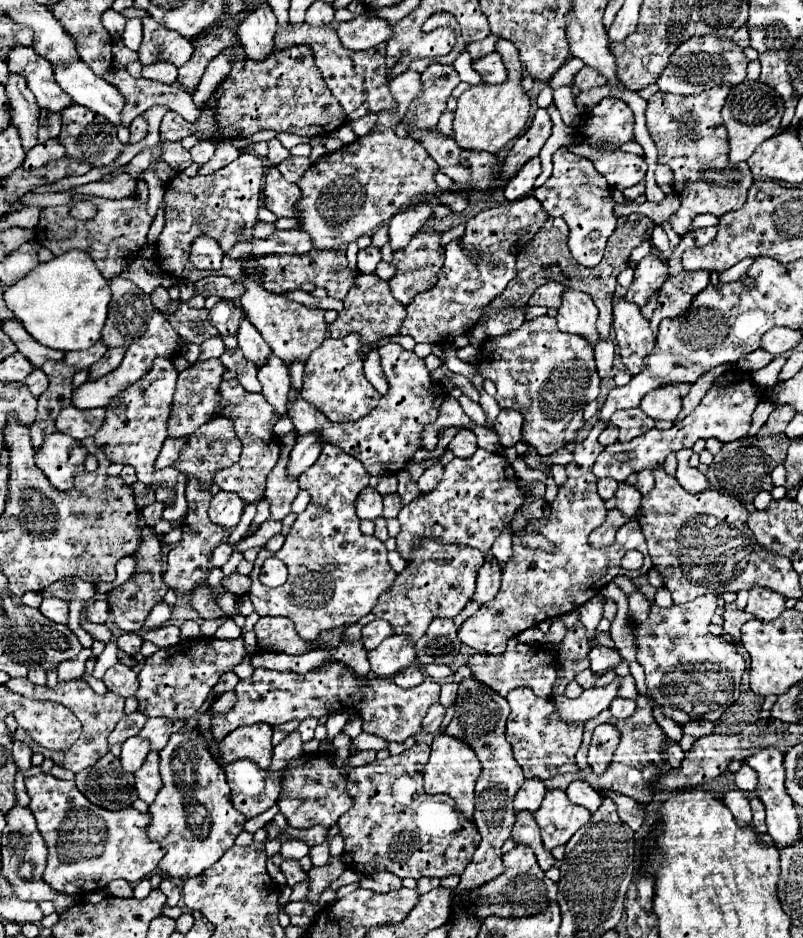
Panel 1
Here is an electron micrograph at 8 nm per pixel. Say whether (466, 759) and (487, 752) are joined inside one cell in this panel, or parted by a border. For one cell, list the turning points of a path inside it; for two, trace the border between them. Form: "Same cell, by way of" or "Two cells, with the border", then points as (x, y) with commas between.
Two cells, with the border (445, 733), (448, 736), (453, 736), (468, 743), (482, 765), (482, 773), (478, 776), (478, 780), (476, 780), (473, 820)

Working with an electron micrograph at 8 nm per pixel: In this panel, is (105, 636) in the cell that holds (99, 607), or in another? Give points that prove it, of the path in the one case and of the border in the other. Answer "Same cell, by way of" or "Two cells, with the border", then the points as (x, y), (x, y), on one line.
Two cells, with the border (83, 615), (85, 616), (85, 619), (91, 620), (93, 623), (105, 625)

